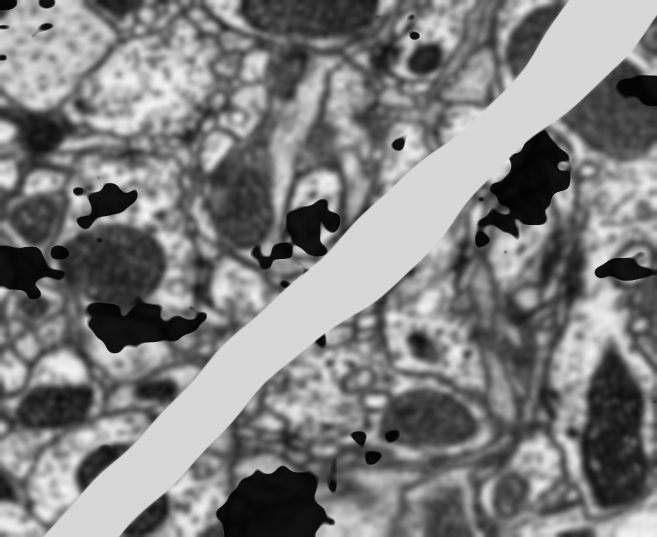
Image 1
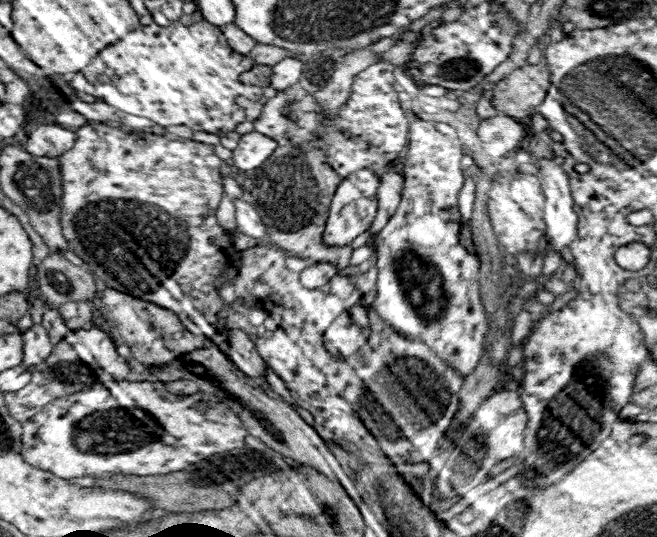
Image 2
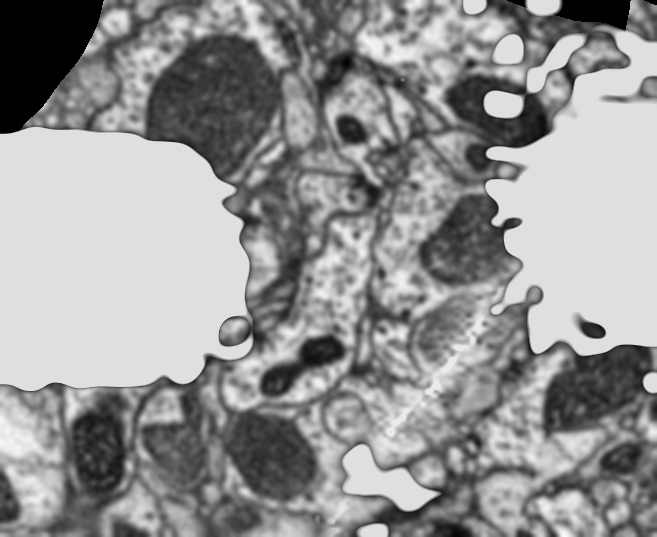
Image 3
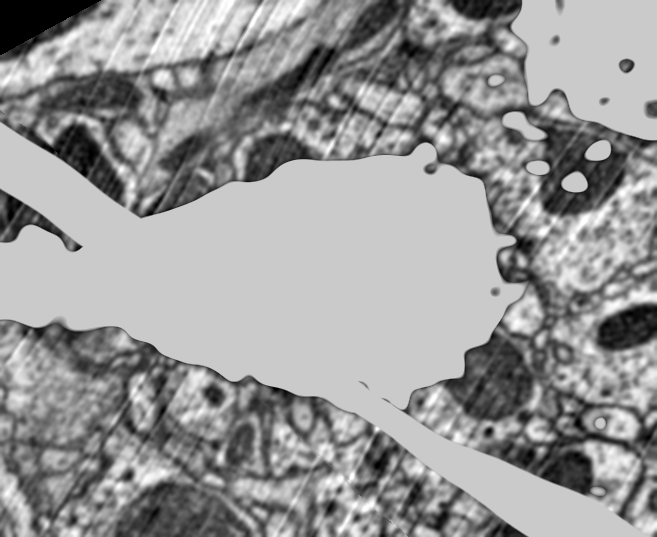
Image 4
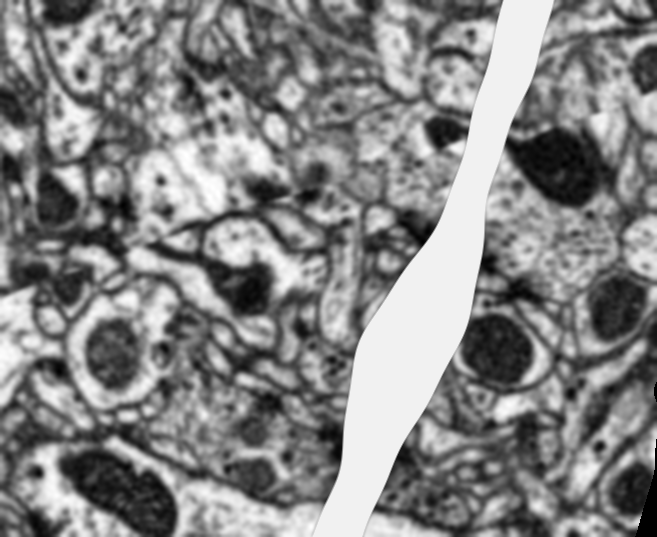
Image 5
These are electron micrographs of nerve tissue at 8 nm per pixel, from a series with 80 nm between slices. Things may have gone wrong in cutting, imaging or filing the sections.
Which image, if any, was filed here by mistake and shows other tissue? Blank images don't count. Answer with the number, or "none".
5

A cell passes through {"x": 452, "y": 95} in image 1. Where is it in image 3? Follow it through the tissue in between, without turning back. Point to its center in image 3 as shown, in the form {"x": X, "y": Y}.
{"x": 300, "y": 121}

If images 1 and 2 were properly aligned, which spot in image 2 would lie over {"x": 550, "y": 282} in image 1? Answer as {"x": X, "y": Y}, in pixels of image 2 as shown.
{"x": 552, "y": 254}

